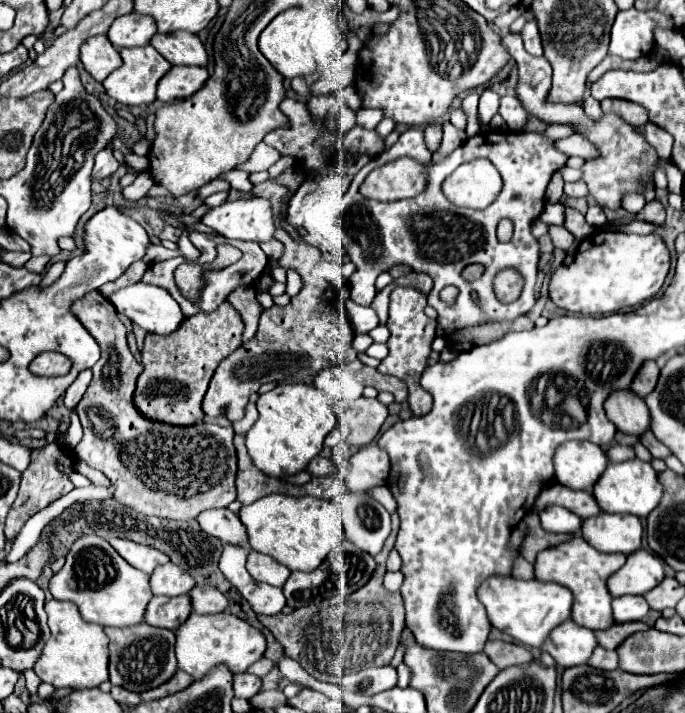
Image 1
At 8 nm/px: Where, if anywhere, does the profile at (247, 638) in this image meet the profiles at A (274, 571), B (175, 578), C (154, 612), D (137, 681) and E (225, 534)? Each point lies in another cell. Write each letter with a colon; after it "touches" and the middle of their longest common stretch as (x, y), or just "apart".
A: apart
B: apart
C: touches (183, 622)
D: touches (174, 650)
E: apart

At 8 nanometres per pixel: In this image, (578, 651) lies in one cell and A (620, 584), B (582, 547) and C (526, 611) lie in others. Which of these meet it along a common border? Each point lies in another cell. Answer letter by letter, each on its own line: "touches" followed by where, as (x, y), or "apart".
A: apart
B: touches (582, 625)
C: touches (554, 629)

